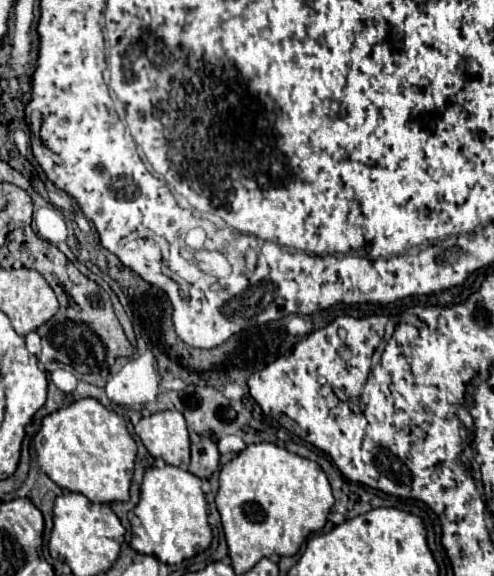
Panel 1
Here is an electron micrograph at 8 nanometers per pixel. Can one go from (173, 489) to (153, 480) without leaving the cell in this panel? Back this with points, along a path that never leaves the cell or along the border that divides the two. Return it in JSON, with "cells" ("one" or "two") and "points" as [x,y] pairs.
{"cells":"one","points":[[171,486],[155,474]]}

